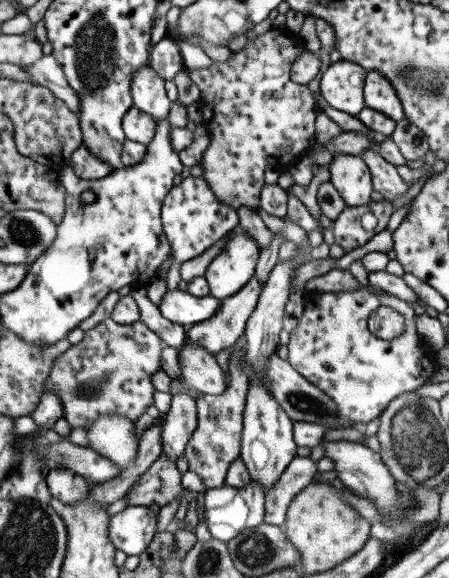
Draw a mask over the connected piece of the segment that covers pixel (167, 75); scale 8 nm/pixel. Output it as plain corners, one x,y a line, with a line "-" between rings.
168,36
151,45
147,65
165,82
172,81
180,69
185,69
176,41

